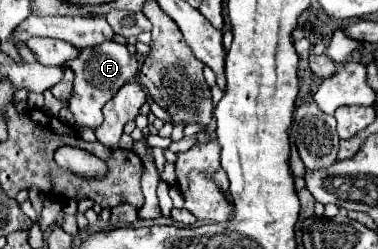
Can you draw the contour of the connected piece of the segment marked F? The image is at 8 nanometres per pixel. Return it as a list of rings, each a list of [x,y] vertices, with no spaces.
[[[108,40],[108,42],[102,42],[100,46],[92,46],[92,50],[80,48],[80,54],[76,56],[76,60],[68,62],[68,66],[62,66],[62,70],[66,70],[66,68],[74,70],[74,86],[72,86],[72,96],[68,98],[68,110],[72,112],[76,124],[98,128],[104,120],[102,118],[104,104],[126,82],[136,78],[136,74],[140,70],[140,64],[124,44]]]

